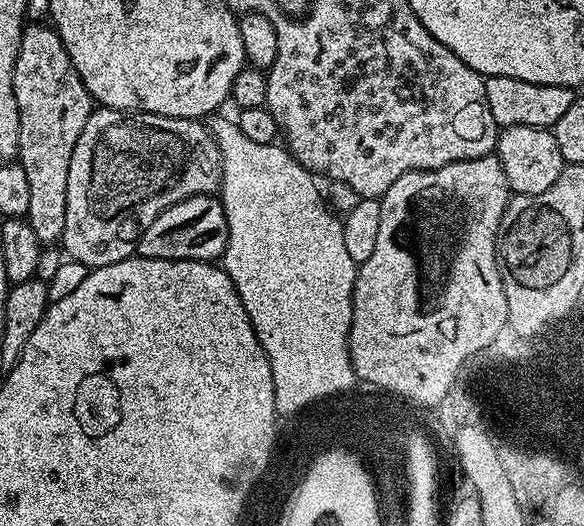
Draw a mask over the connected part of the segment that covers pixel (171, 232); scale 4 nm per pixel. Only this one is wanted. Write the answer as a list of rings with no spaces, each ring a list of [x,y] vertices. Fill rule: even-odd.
[[[191,196],[168,207],[147,227],[137,244],[137,255],[166,261],[214,262],[224,255],[228,241],[228,222],[224,205],[215,196]]]

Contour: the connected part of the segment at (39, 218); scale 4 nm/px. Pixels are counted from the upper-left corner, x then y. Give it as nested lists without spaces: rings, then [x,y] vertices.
[[[32,22],[20,33],[18,58],[14,62],[14,98],[18,102],[18,162],[26,170],[30,186],[27,221],[41,245],[52,246],[66,230],[66,178],[70,175],[70,154],[82,134],[82,126],[94,110],[92,95],[86,90],[66,46],[55,28]]]

